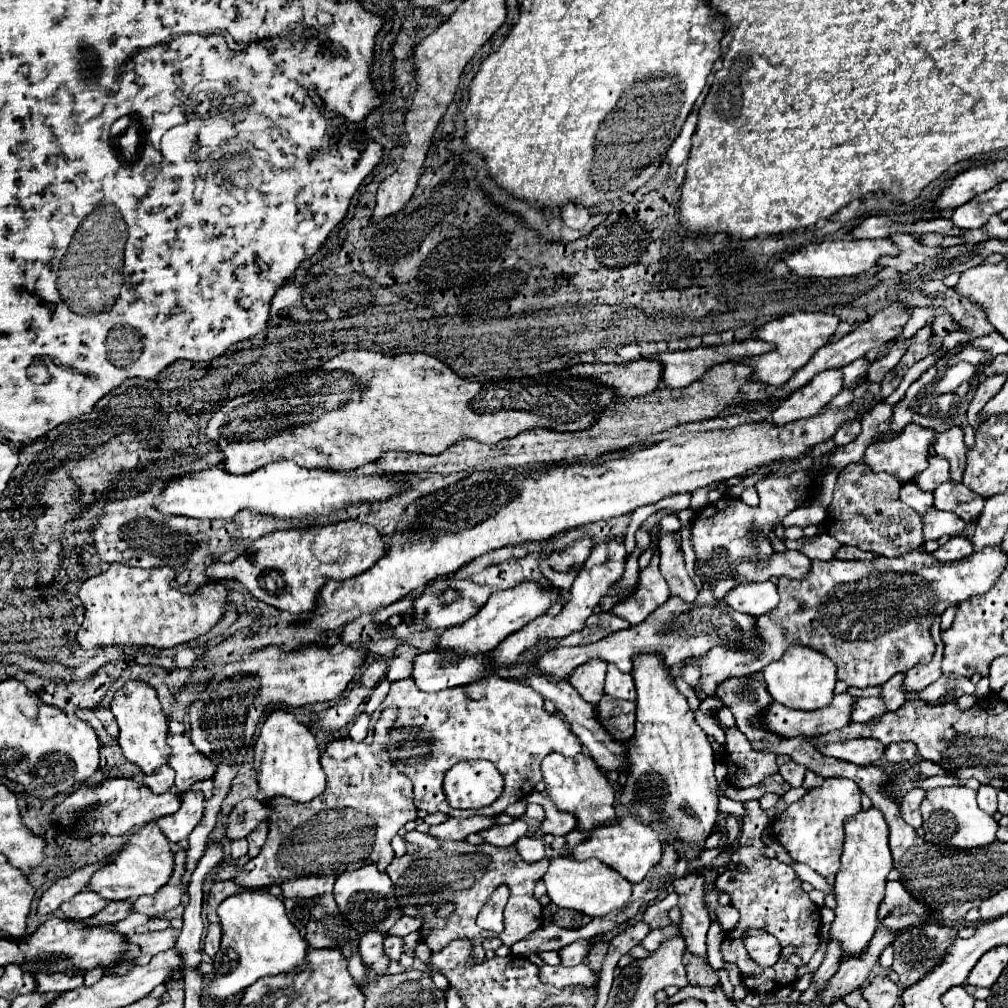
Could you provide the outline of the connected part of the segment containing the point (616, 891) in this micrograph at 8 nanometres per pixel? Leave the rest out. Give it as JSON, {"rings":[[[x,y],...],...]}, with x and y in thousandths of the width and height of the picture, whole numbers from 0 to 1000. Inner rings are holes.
{"rings":[[[550,851],[538,873],[542,877],[546,893],[554,901],[567,901],[587,911],[597,911],[605,905],[617,903],[627,887],[627,877],[613,865],[607,865],[607,861],[603,861],[595,853],[573,855],[569,851]]]}

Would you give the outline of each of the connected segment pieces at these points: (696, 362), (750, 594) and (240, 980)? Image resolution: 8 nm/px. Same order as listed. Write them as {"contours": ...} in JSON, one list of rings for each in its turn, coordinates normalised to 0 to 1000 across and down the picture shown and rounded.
{"contours":[[[[708,345],[653,349],[647,355],[659,361],[657,379],[667,385],[681,385],[687,379],[694,377],[706,363],[722,359],[722,353]]],[[[766,577],[734,579],[734,583],[728,583],[726,587],[722,587],[720,599],[732,607],[752,613],[758,607],[764,607],[766,603],[770,603],[772,587]]],[[[242,883],[216,899],[216,909],[220,917],[220,938],[214,950],[214,966],[210,966],[202,982],[208,994],[220,994],[248,976],[252,976],[260,968],[284,966],[290,962],[306,960],[304,944],[306,935],[298,929],[296,921],[286,913],[282,895],[270,889],[266,883],[248,885]]]]}

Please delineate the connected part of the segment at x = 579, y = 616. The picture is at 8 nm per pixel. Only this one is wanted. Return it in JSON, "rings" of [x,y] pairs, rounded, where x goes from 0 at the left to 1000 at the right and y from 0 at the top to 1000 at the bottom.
{"rings":[[[603,534],[603,538],[593,540],[585,554],[581,556],[577,567],[571,571],[567,583],[565,583],[565,597],[558,603],[558,607],[554,611],[536,611],[532,615],[528,615],[526,619],[522,619],[518,625],[510,627],[508,631],[504,631],[502,635],[498,635],[498,639],[492,643],[492,659],[496,659],[496,663],[504,663],[504,659],[510,659],[514,655],[514,651],[528,643],[530,639],[534,639],[538,633],[560,633],[567,627],[573,627],[573,623],[579,623],[579,615],[587,609],[589,601],[595,597],[595,593],[599,591],[599,587],[603,587],[603,583],[617,573],[619,567],[619,558],[621,558],[621,544],[617,540],[617,534]]]}

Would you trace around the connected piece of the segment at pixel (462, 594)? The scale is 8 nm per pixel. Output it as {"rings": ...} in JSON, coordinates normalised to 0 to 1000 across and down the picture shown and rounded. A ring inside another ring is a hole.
{"rings":[[[452,571],[437,573],[415,589],[415,593],[411,595],[411,601],[407,605],[407,611],[421,611],[421,615],[425,615],[425,623],[429,623],[429,625],[454,621],[454,619],[460,619],[462,615],[466,615],[468,611],[472,611],[476,607],[476,603],[482,599],[482,595],[486,593],[486,589],[488,587],[484,581],[470,579],[468,575],[458,575]]]}

